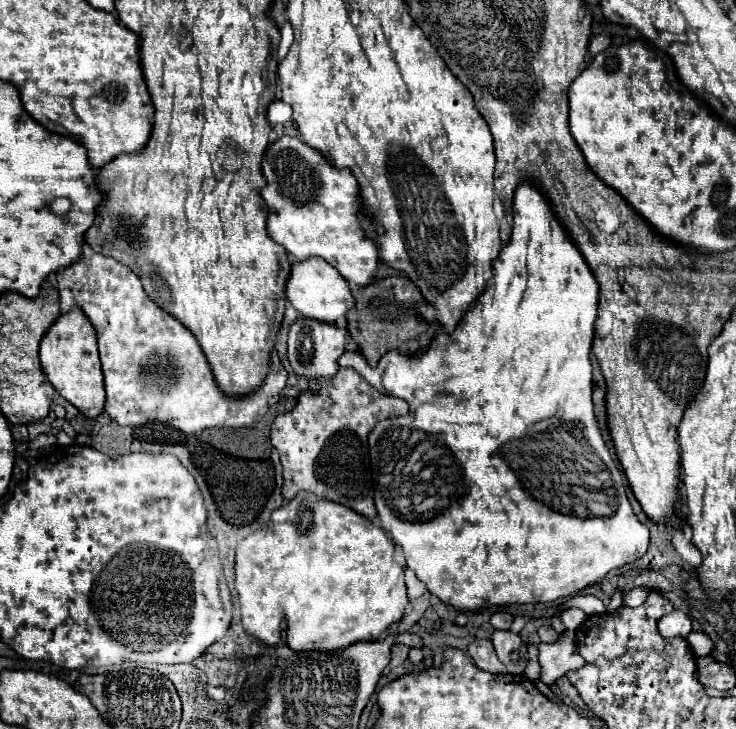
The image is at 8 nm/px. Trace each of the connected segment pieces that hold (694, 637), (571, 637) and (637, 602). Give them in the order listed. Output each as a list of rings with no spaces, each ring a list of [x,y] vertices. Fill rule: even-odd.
[[[692,631],[686,639],[688,639],[692,651],[694,651],[698,657],[706,657],[706,655],[710,655],[710,651],[712,651],[712,641],[710,641],[710,637],[708,637],[706,633]]]
[[[564,631],[556,643],[540,643],[538,645],[538,661],[542,667],[542,681],[546,685],[552,685],[560,677],[564,677],[570,671],[576,671],[584,667],[584,659],[576,651],[576,633]]]
[[[634,587],[634,589],[630,589],[626,595],[624,595],[624,605],[628,605],[628,607],[640,607],[640,605],[644,605],[644,601],[646,601],[646,597],[652,593],[652,587]]]

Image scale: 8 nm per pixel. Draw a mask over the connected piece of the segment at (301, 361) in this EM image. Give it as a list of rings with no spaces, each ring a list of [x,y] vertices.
[[[298,319],[288,331],[288,361],[298,375],[304,377],[332,377],[338,371],[338,357],[346,351],[346,329],[336,323],[322,323],[316,319]]]

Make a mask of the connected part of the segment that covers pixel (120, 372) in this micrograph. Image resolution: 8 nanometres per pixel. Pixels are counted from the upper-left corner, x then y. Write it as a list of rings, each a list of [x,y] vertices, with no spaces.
[[[84,247],[78,261],[56,273],[56,281],[62,311],[68,311],[68,305],[80,307],[98,333],[106,387],[104,411],[118,425],[138,427],[148,421],[160,421],[184,433],[210,427],[238,429],[256,421],[260,411],[268,407],[268,401],[286,387],[288,371],[284,365],[270,365],[262,385],[252,393],[244,397],[224,395],[192,331],[160,309],[146,295],[140,279],[112,257]]]

